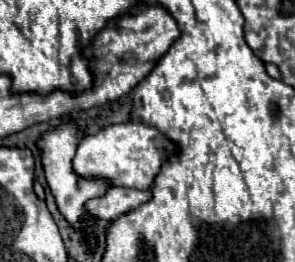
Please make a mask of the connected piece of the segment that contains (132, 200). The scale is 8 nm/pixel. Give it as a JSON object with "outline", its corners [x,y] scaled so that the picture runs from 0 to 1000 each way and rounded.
{"outline":[[[369,718],[349,756],[302,763],[288,786],[295,802],[342,832],[342,840],[397,840],[397,824],[424,809],[451,809],[478,779],[519,756],[512,725],[464,725],[464,718]]]}

